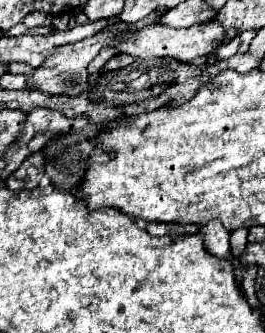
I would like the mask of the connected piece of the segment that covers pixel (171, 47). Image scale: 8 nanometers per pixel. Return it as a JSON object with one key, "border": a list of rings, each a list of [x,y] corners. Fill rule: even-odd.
{"border":[[[209,21],[209,23],[201,23],[201,25],[191,25],[187,29],[175,29],[175,27],[167,27],[167,25],[165,27],[163,25],[159,25],[159,27],[145,27],[145,29],[137,31],[137,33],[133,33],[133,35],[129,35],[125,39],[125,43],[115,43],[115,47],[103,49],[101,51],[101,60],[91,62],[88,66],[88,71],[90,76],[97,73],[113,57],[115,49],[119,49],[123,53],[129,53],[129,55],[133,55],[137,59],[147,59],[147,57],[175,57],[175,59],[187,63],[187,61],[193,61],[195,57],[203,57],[203,55],[213,53],[219,45],[229,43],[233,37],[237,37],[237,29],[233,27],[233,29],[227,31],[217,21]]]}

